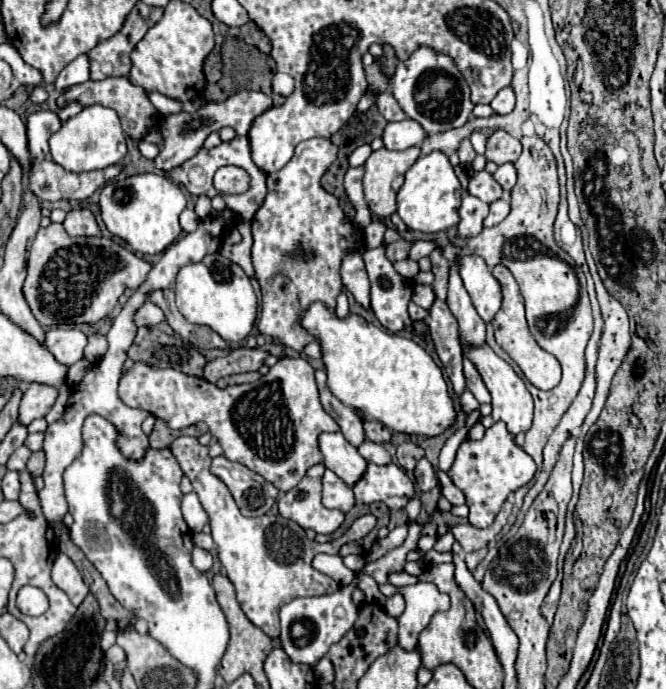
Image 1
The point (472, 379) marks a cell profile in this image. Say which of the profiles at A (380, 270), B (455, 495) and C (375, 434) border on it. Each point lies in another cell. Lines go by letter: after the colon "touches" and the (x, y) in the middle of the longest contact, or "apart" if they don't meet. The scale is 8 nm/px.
A: apart
B: apart
C: apart

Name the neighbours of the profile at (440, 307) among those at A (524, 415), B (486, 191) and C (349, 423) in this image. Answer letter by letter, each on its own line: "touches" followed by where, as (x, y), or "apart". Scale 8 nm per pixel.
A: touches (461, 350)
B: apart
C: apart

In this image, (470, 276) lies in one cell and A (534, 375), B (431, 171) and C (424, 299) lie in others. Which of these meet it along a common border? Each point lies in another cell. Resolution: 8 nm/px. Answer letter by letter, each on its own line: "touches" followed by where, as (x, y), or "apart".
A: touches (501, 293)
B: apart
C: apart

